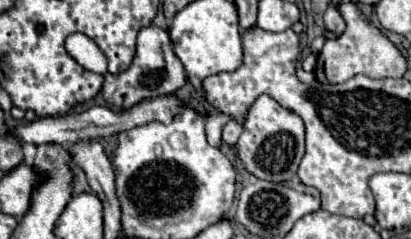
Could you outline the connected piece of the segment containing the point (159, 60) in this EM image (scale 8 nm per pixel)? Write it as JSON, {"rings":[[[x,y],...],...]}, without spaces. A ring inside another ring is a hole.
{"rings":[[[145,26],[139,30],[137,36],[137,50],[131,66],[119,74],[105,74],[103,82],[103,100],[107,106],[117,106],[121,110],[129,110],[135,104],[139,104],[143,98],[157,98],[157,96],[167,96],[177,92],[187,84],[185,68],[181,60],[175,56],[171,38],[167,30],[157,28],[157,26]]]}

